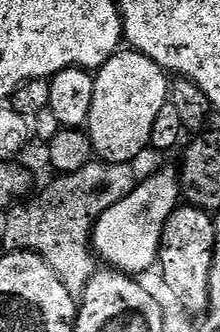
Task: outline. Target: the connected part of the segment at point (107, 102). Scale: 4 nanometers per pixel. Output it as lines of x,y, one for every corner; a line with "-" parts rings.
121,49
112,55
106,63
102,63
100,67
96,68
95,74
92,76
93,80
93,96
89,98
89,116
85,118
84,130
87,132
87,138
92,154
98,160
104,161
108,164
111,163
129,163
133,161
137,154
141,151
141,146
146,145
147,136
150,134
151,128
154,126
155,120
153,118
157,115
157,90
164,88
167,83
166,72
162,71
157,63
152,63
146,55
140,55
137,51
132,49

